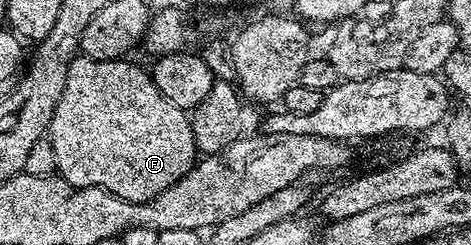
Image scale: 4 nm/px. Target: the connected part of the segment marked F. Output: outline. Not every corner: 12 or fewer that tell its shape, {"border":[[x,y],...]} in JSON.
{"border":[[77,56],[57,173],[149,201],[199,157],[190,114],[129,59]]}

